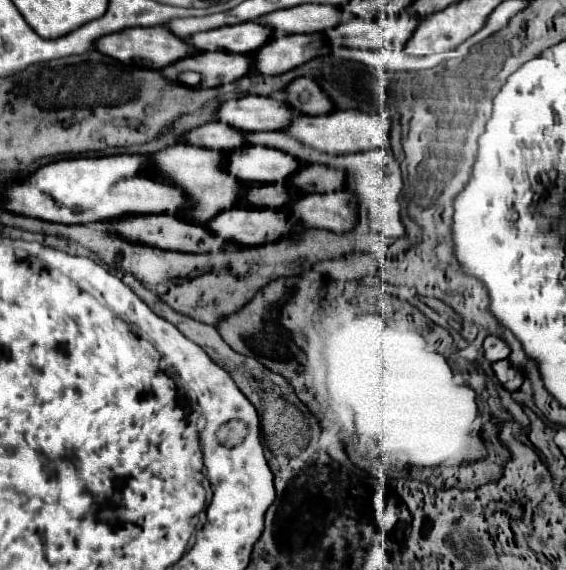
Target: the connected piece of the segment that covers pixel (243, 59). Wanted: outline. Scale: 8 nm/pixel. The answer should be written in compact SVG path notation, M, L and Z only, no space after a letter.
M202 52L196 56L182 58L172 66L160 70L164 78L174 80L176 72L192 70L202 76L202 88L216 88L228 82L238 80L240 76L250 72L252 58L248 54L228 54L228 52Z

